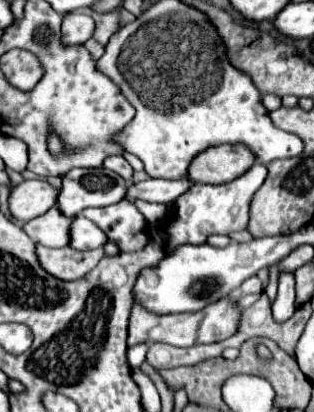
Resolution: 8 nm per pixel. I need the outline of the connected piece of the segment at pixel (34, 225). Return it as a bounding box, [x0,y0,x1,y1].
[23,206,73,248]

